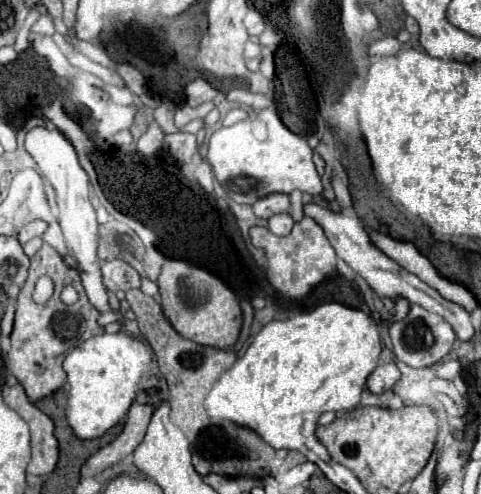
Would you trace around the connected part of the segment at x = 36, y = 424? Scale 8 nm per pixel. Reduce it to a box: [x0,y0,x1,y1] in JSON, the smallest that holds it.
[4,385,58,475]

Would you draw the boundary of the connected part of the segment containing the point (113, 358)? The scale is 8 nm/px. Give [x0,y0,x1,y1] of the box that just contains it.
[64,333,150,439]

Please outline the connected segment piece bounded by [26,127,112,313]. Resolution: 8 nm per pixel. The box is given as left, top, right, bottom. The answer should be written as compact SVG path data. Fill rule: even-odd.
M36 127L26 135L26 151L34 157L38 167L42 169L42 175L52 183L58 195L58 221L62 227L62 233L66 237L66 245L72 251L72 255L78 261L78 273L82 277L84 291L88 295L88 301L100 311L112 311L110 307L110 295L108 289L102 283L102 273L100 273L100 261L98 261L98 221L94 207L88 197L88 175L80 167L78 157L74 147L64 139L64 135L58 129L48 129L48 127Z

